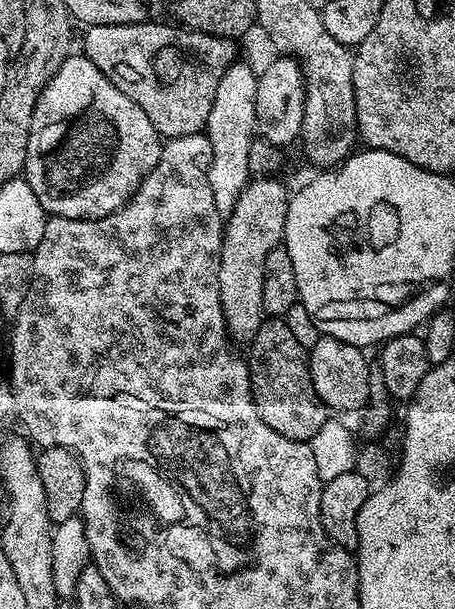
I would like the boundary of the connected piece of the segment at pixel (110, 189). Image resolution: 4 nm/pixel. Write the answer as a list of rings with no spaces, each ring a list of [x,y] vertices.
[[[66,57],[36,100],[28,132],[24,177],[47,215],[89,220],[116,213],[138,191],[144,176],[156,168],[164,142],[156,128],[152,128],[152,120],[92,60],[74,57]]]

